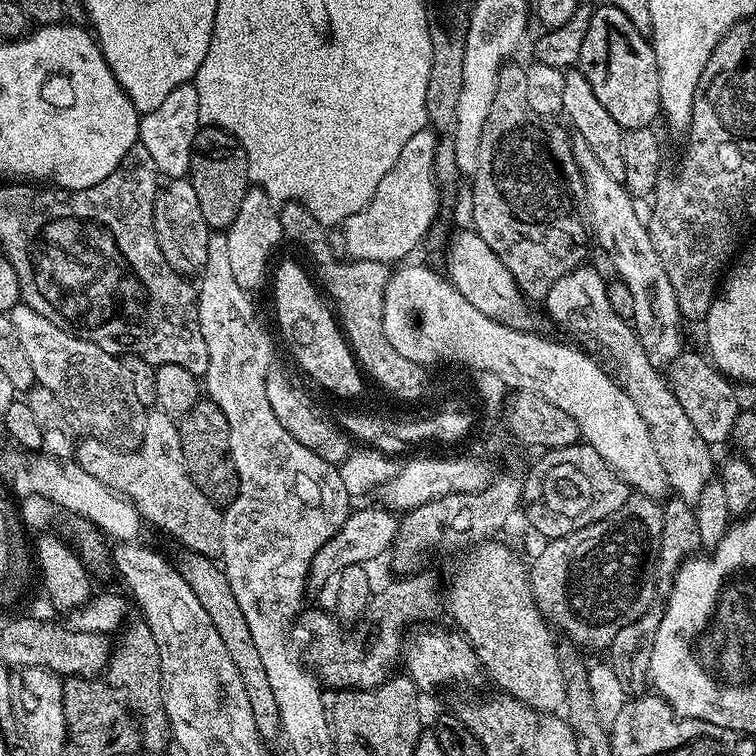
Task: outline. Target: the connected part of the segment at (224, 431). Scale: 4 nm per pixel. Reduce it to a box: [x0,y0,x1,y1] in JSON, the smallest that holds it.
[179,398,240,506]

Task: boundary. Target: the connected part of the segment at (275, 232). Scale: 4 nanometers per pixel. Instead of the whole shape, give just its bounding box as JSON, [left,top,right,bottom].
[226,187,283,294]

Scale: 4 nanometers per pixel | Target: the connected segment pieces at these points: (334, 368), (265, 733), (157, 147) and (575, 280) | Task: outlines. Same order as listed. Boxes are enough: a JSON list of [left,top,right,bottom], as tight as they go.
[[270,260,365,396],[178,551,282,742],[138,82,202,178],[542,266,713,502]]

